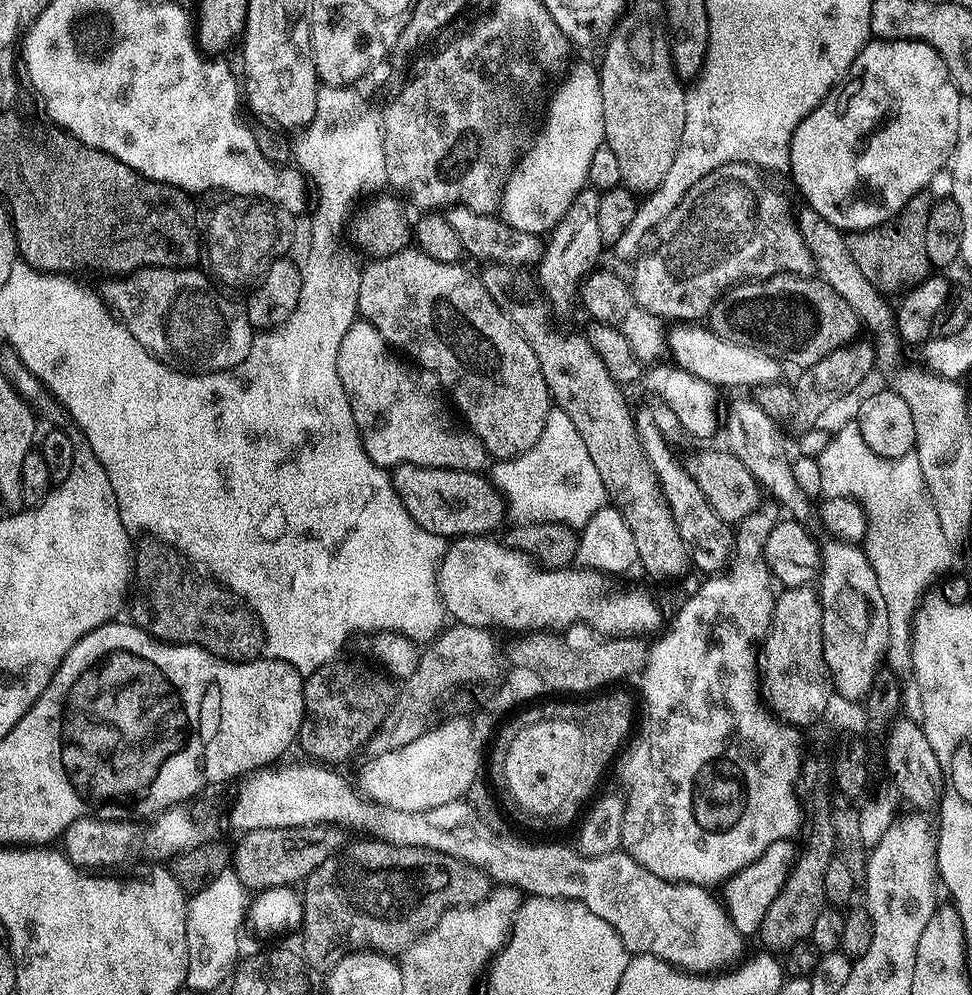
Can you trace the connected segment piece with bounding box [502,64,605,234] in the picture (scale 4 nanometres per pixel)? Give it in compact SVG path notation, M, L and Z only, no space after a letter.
M588 64L573 67L559 88L546 108L548 121L542 124L544 134L540 141L539 138L535 141L536 146L534 144L527 151L522 163L508 177L508 185L504 188L502 219L514 226L514 230L551 233L556 223L550 220L550 184L587 185L590 162L598 146L605 143L599 71Z

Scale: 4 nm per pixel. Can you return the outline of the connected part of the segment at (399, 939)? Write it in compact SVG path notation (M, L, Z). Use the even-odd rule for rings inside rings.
M360 838L355 842L349 843L347 847L339 853L332 856L318 868L310 873L307 880L302 884L302 899L304 901L304 923L303 931L308 931L308 952L306 951L306 960L309 965L316 968L335 969L344 957L352 952L363 952L365 950L381 950L386 954L396 954L399 948L404 950L411 949L412 945L423 940L429 933L435 932L440 920L452 908L466 908L473 904L480 904L483 900L491 896L494 891L494 881L488 873L484 872L478 866L467 864L465 860L454 858L450 854L442 854L438 850L430 850L422 846L398 846L397 844L388 844L385 840L375 838Z

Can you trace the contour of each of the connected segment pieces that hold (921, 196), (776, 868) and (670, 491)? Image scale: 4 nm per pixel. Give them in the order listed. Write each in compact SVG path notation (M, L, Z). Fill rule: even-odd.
M925 190L910 198L910 202L891 222L877 228L867 228L864 232L847 233L850 254L858 262L858 270L885 294L901 288L907 290L920 284L930 275L930 265L926 254L926 224L930 222L930 210L934 203L931 191Z
M791 839L774 842L774 846L766 846L766 850L750 866L738 870L722 885L722 903L728 911L730 922L739 930L745 938L755 937L759 933L762 922L766 918L766 910L770 910L770 902L778 898L782 886L788 881L788 875L792 873L792 865L796 863L798 848L792 845Z
M667 435L644 436L640 441L650 466L663 486L664 500L670 506L670 514L674 514L678 534L690 549L691 563L696 563L702 571L708 572L704 574L719 573L730 560L730 549L734 544L733 529L712 508L691 471L680 465L679 458L672 453L673 445Z

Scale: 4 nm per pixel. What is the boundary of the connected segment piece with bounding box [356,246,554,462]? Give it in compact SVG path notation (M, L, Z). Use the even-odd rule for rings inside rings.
M406 246L401 252L391 252L389 256L381 256L373 259L373 261L373 264L365 263L360 274L358 302L356 303L359 315L363 319L369 320L378 330L378 334L382 334L382 338L387 340L393 349L399 350L405 357L413 356L413 358L408 358L411 358L419 367L425 368L427 372L432 372L440 379L441 385L450 393L451 403L455 405L458 412L458 407L460 407L461 413L459 412L459 415L463 418L471 432L484 443L484 449L488 451L488 455L493 461L511 460L523 455L524 452L531 451L538 440L542 438L542 430L546 426L546 418L554 407L552 393L548 391L542 376L540 363L530 346L530 342L526 342L526 338L516 329L511 318L496 305L494 298L490 298L490 294L486 290L484 283L480 281L479 275L475 271L473 273L467 272L462 266L463 263L460 262L454 264L438 262L415 246Z

